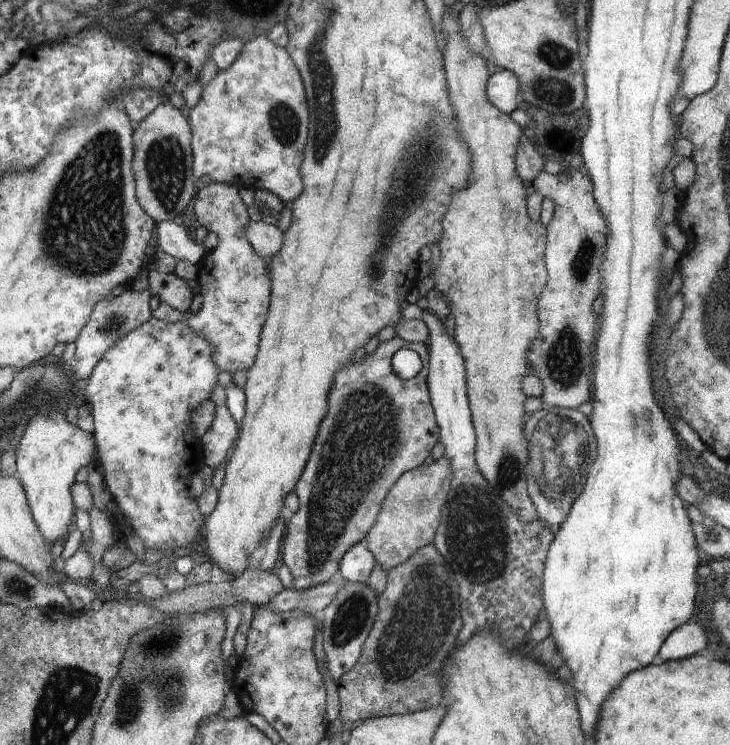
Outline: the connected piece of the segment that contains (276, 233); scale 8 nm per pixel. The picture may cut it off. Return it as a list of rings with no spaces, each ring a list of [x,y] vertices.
[[[250,219],[246,228],[246,238],[262,258],[276,256],[284,246],[283,232],[278,227],[263,221]]]

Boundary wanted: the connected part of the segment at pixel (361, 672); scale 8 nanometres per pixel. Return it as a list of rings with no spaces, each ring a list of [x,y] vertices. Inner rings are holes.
[[[433,544],[423,546],[404,564],[388,570],[386,590],[379,596],[376,622],[362,645],[362,654],[356,666],[346,671],[337,684],[342,721],[352,723],[383,716],[402,716],[438,708],[438,704],[442,704],[440,674],[434,672],[442,672],[442,664],[454,648],[456,634],[462,628],[458,588],[452,568]]]

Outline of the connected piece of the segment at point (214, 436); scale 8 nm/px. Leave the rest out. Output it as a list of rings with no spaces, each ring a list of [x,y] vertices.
[[[219,383],[212,390],[212,396],[209,399],[216,406],[216,416],[214,416],[210,428],[204,433],[200,442],[202,444],[202,456],[204,456],[203,465],[206,464],[216,470],[218,467],[224,466],[229,458],[240,434],[240,425],[236,424],[234,418],[230,416],[226,392]]]

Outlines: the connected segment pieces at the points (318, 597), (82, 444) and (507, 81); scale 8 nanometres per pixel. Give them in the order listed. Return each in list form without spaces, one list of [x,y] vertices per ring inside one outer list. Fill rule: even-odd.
[[[337,575],[335,579],[326,582],[326,584],[310,586],[306,590],[284,589],[268,604],[259,607],[272,610],[272,612],[300,610],[304,614],[320,616],[323,608],[326,608],[334,600],[334,596],[346,584],[348,581],[342,575]]]
[[[56,405],[47,412],[32,415],[15,454],[16,476],[27,495],[34,522],[50,547],[54,542],[64,541],[70,532],[70,522],[77,508],[70,488],[75,482],[76,472],[95,461],[97,450],[92,434],[72,424],[62,414],[62,409]]]
[[[493,69],[486,84],[486,96],[492,106],[507,115],[512,114],[516,110],[516,97],[519,92],[518,79],[514,76],[514,72]]]

